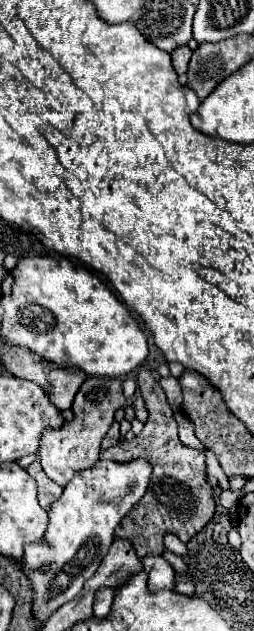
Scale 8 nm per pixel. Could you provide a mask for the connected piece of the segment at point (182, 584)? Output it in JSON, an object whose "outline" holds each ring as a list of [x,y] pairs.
{"outline":[[[177,576],[177,580],[175,580],[175,590],[177,590],[179,594],[189,594],[189,596],[193,596],[193,592],[195,592],[193,580],[191,580],[189,576]]]}

